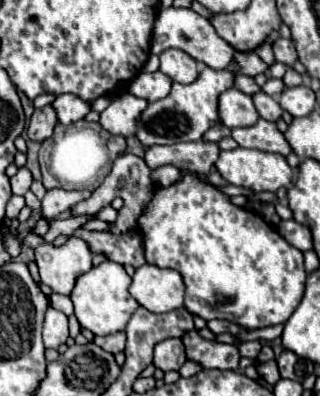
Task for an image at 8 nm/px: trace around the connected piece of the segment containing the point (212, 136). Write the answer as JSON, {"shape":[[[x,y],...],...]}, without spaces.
{"shape":[[[219,122],[211,130],[207,130],[207,134],[203,134],[203,140],[207,140],[207,142],[219,142],[221,138],[227,138],[229,134],[231,134],[231,130]]]}

